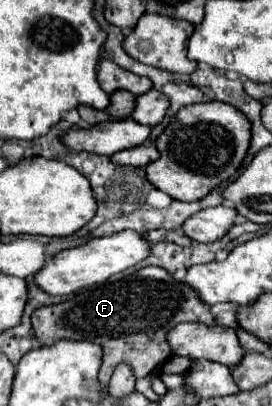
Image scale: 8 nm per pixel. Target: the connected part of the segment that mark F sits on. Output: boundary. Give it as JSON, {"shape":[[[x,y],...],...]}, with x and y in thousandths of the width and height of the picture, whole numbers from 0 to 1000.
{"shape":[[[537,655],[507,670],[493,670],[485,680],[463,680],[434,695],[404,695],[404,700],[382,700],[382,704],[360,704],[338,714],[309,714],[265,734],[272,739],[140,759],[118,773],[125,828],[147,842],[147,852],[191,852],[213,837],[331,837],[346,847],[368,847],[382,872],[375,872],[375,901],[368,901],[360,936],[375,951],[397,951],[404,926],[441,892],[478,897],[500,931],[529,931],[537,921],[551,921],[581,901],[596,901],[618,887],[618,877],[632,877],[625,852],[610,842],[610,823],[647,798],[662,798],[662,793],[787,798],[787,778],[772,773],[765,754],[743,754],[743,744],[721,734],[721,724],[706,724],[706,714],[691,714],[691,704],[676,704],[669,695],[647,695],[610,665],[588,665],[581,655]]]}

